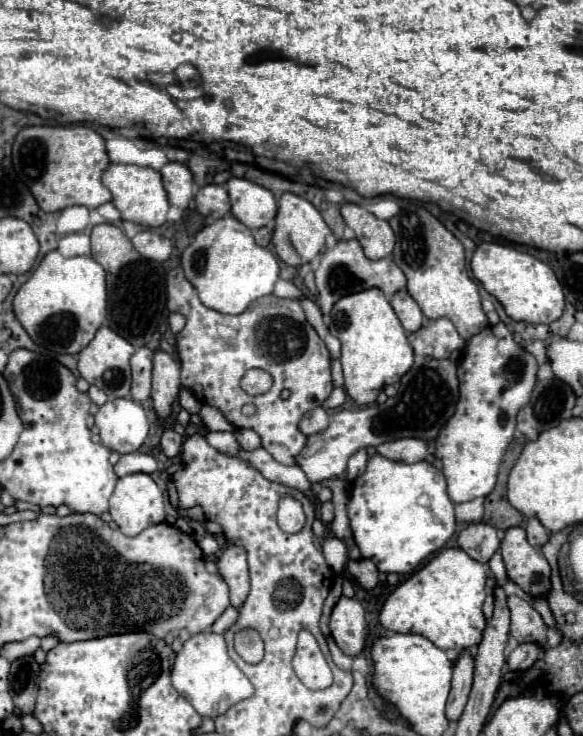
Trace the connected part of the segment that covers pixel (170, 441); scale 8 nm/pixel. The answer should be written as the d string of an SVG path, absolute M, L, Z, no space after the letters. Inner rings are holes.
M163 429L161 447L167 457L177 457L181 451L181 443L183 443L183 437L179 433L175 433L173 429Z

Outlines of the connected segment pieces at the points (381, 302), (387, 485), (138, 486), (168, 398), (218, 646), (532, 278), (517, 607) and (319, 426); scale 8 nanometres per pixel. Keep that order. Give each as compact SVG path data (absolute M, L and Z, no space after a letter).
M369 289L357 295L347 295L333 305L331 335L341 341L341 365L345 375L345 391L359 405L371 405L371 391L381 391L385 385L395 385L413 365L413 347L407 341L405 329L399 323L393 307L383 291Z
M383 455L369 457L367 469L363 475L359 475L353 481L351 497L347 501L347 515L351 521L353 539L361 551L361 557L371 559L377 565L377 569L383 573L401 573L401 575L413 573L423 559L443 549L455 531L453 503L447 497L447 493L445 493L445 519L435 517L435 511L431 509L431 505L437 507L441 497L443 497L443 473L431 463L419 461L419 463L407 465L401 461L391 461Z
M147 473L125 475L109 499L109 513L123 535L135 537L149 527L151 515L161 515L165 521L161 489Z
M157 349L153 355L153 391L151 399L161 419L171 415L171 405L179 393L179 363L165 351Z
M211 631L191 635L183 643L183 649L177 653L173 663L171 681L177 693L185 697L201 717L209 717L209 719L223 715L229 707L251 697L255 691L251 681L241 673L241 669L227 655L227 645L223 635Z
M481 243L471 259L473 277L491 293L513 321L527 323L553 323L561 317L565 307L563 287L557 281L553 269L537 257L523 253L511 245Z
M511 595L507 605L511 611L511 635L519 643L535 641L539 645L545 645L547 627L543 623L541 615L533 609L533 605L527 599L521 599L517 595Z
M317 407L317 409L313 409L313 411L309 411L309 413L303 415L303 419L299 421L299 429L301 429L301 433L305 437L309 437L313 433L323 431L327 427L327 423L329 423L329 417L327 417L325 409Z

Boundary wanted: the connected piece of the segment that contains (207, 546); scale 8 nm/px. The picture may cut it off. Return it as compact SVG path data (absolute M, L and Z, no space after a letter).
M205 533L205 535L203 535L203 539L199 541L199 547L203 549L205 555L217 553L217 549L219 549L219 545L217 545L217 541L215 541L215 537L213 537L211 533Z

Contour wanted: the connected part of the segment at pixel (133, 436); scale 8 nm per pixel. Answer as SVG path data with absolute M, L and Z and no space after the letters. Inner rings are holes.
M129 397L101 405L95 415L95 425L99 427L101 445L121 455L139 451L149 435L149 421L141 403Z

